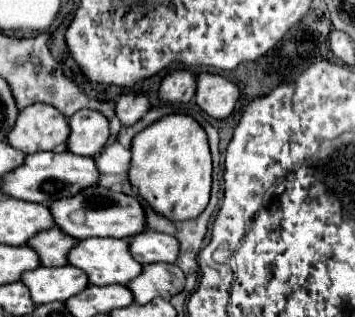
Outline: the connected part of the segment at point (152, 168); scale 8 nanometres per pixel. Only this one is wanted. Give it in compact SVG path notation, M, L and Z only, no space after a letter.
M169 114L153 122L133 138L131 154L129 182L153 212L183 222L197 218L205 210L211 192L213 162L207 134L191 116Z

